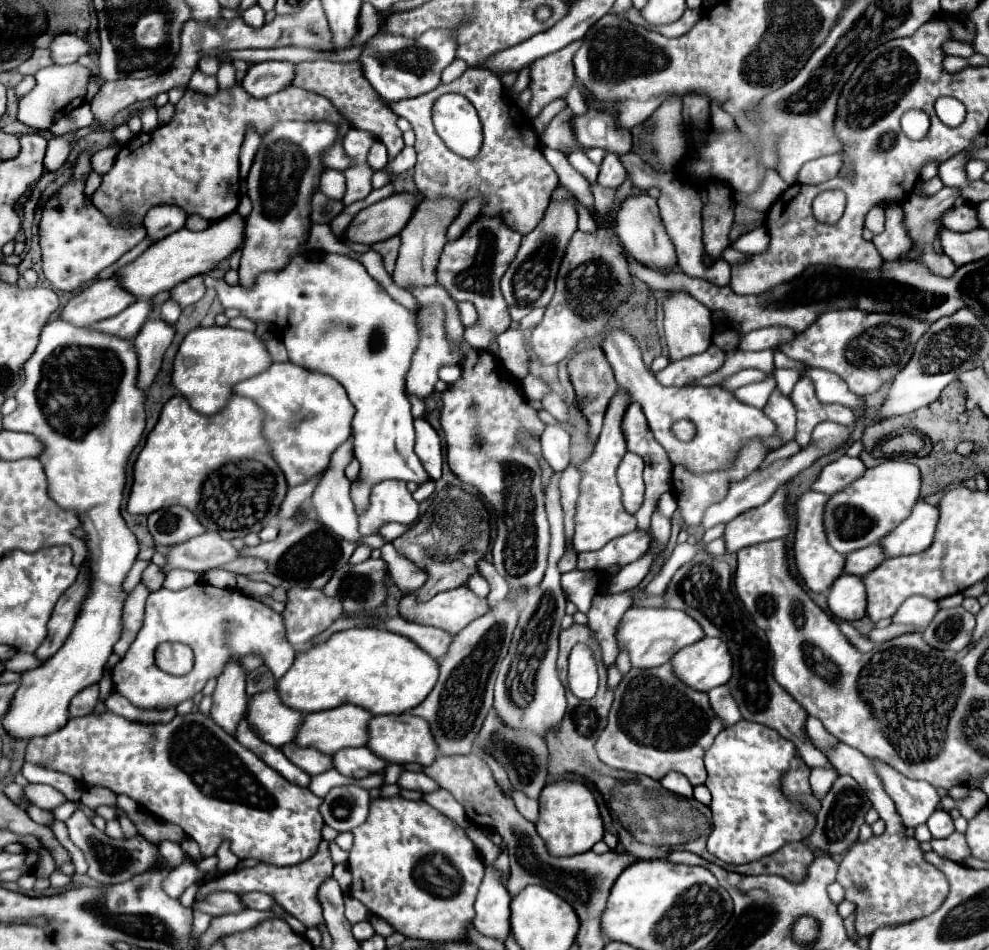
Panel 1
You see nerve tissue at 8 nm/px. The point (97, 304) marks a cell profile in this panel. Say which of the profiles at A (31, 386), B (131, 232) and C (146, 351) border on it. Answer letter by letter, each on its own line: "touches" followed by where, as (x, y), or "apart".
A: touches (72, 323)
B: touches (84, 287)
C: apart

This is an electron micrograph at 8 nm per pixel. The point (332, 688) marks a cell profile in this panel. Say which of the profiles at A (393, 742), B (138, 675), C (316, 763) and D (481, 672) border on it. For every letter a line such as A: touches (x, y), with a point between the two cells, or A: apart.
A: touches (392, 713)
B: touches (290, 665)
C: apart
D: touches (432, 687)

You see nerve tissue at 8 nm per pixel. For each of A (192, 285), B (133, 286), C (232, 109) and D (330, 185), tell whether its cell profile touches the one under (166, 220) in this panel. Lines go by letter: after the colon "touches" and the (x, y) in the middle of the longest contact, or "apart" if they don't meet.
A: apart
B: touches (170, 234)
C: touches (166, 204)
D: apart

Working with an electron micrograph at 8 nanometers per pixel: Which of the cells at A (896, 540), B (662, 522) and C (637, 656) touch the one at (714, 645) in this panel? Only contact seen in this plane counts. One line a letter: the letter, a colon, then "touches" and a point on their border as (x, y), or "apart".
A: apart
B: apart
C: touches (687, 645)

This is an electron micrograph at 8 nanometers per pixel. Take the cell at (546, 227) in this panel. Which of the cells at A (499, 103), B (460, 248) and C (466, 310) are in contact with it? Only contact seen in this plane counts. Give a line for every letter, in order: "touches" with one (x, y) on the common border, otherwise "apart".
A: touches (540, 219)
B: touches (501, 278)
C: apart

